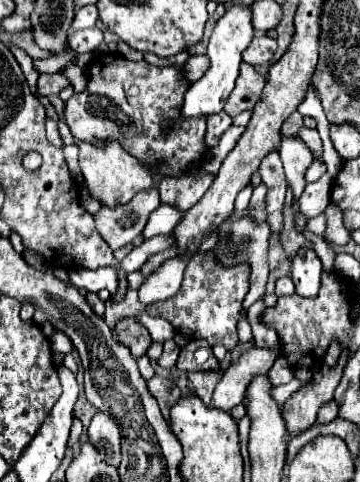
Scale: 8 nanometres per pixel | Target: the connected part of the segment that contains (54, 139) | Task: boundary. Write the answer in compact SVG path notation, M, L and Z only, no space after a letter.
M46 119L46 133L48 133L48 141L56 147L64 147L62 143L62 137L60 137L60 131L58 131L58 123L52 121L52 119Z

